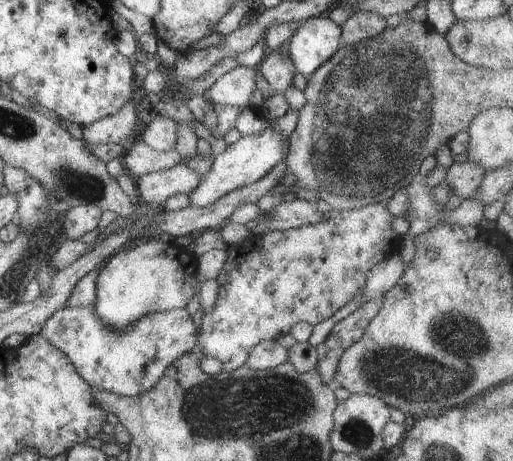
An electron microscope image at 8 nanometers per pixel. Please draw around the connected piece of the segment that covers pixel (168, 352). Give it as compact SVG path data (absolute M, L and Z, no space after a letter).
M61 307L43 325L40 334L49 339L75 365L81 378L109 392L134 397L149 390L170 362L196 351L197 326L186 309L151 313L131 322L127 329L105 325L91 307Z

